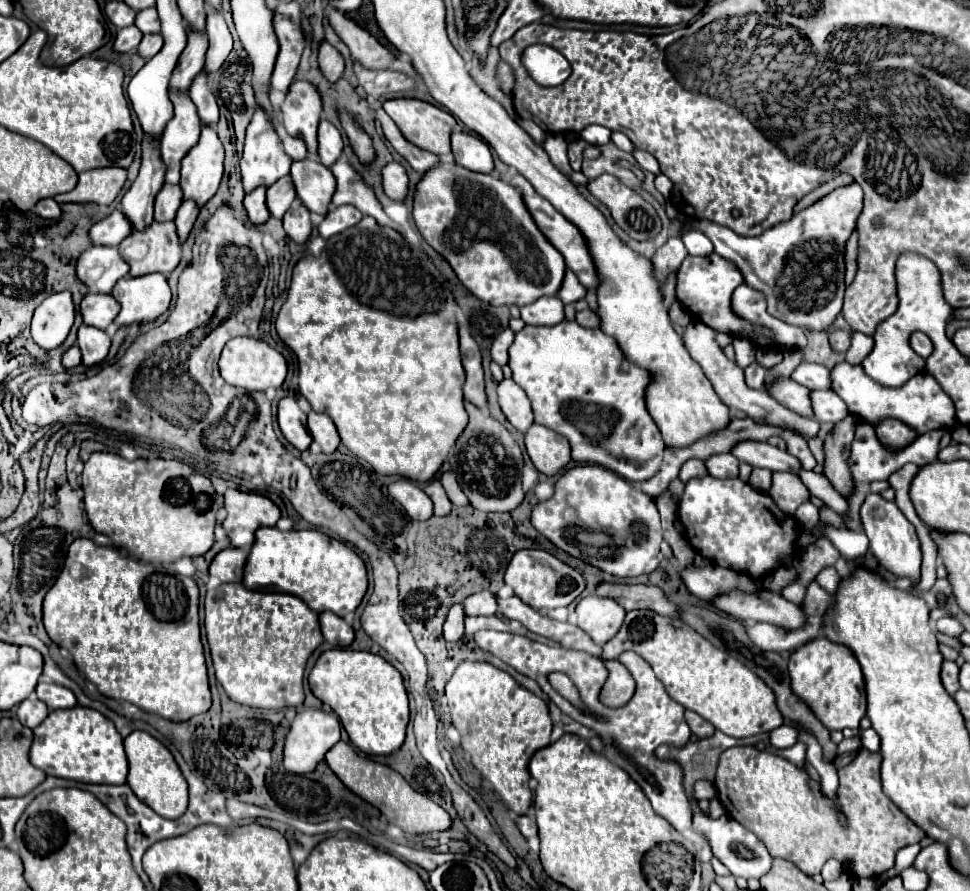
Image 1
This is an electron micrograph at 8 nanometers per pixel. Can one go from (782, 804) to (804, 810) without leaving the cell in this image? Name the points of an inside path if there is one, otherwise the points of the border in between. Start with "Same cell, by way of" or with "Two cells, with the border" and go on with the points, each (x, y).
Same cell, by way of (792, 813)

